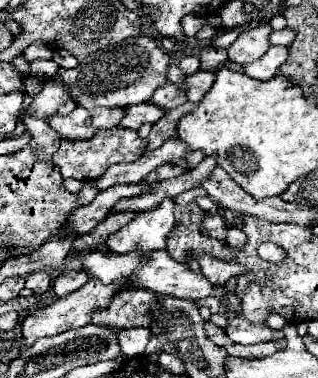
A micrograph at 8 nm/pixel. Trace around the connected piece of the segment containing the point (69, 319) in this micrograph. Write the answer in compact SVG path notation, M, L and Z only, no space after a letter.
M88 280L82 288L78 288L76 292L70 292L68 296L56 300L50 306L44 308L36 308L34 312L30 312L24 322L22 322L22 338L26 346L32 346L38 338L48 338L48 336L56 336L62 334L66 330L72 328L80 328L86 326L90 322L90 312L96 308L106 308L106 304L110 304L110 298L118 292L124 290L124 284L100 284L96 280Z

